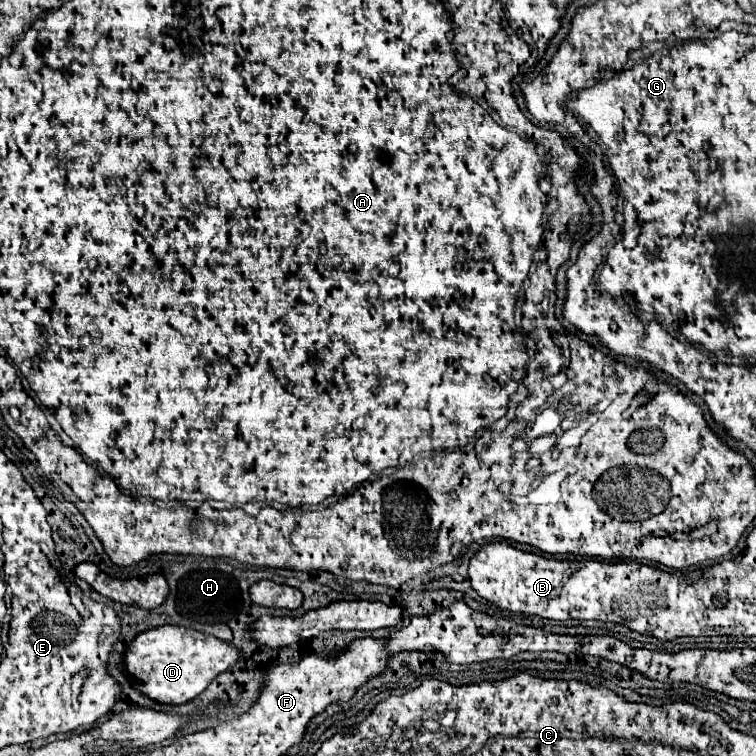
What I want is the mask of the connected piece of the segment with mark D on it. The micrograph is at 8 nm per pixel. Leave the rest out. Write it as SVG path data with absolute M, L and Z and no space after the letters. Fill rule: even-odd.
M163 625L135 637L125 653L125 669L143 695L159 703L179 705L205 691L219 673L237 663L237 657L241 657L241 653L227 641L217 641L217 637L181 625Z

